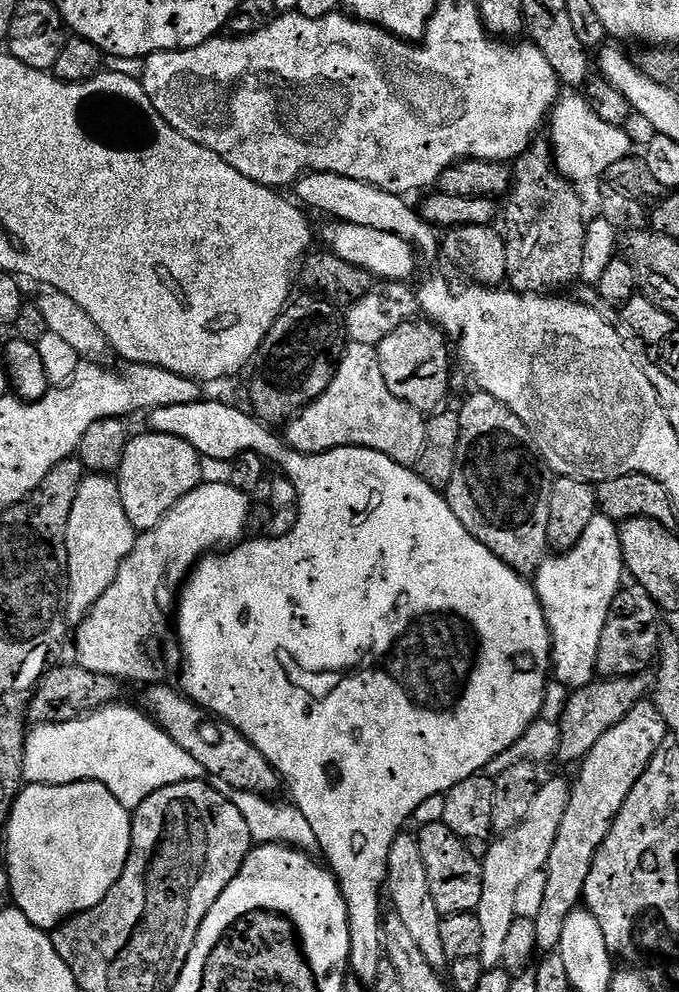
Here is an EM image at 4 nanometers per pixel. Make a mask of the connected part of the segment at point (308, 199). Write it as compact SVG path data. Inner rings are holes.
M309 172L301 176L294 185L294 191L297 196L295 199L313 213L325 212L326 215L332 216L328 218L342 224L370 226L370 230L386 230L390 234L398 234L398 238L407 240L421 253L432 252L435 248L437 251L437 229L427 224L419 211L407 204L404 196L396 196L393 192L387 192L373 184L358 182L354 178L330 172Z

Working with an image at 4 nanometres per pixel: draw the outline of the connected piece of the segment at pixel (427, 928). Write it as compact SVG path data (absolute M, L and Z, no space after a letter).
M408 832L400 833L390 848L387 859L386 890L392 898L391 907L405 923L406 930L412 935L414 942L426 960L437 970L443 969L448 962L442 945L441 922L443 917L434 903L433 895L430 894L429 879L426 875L426 866L423 865L419 839L409 835Z

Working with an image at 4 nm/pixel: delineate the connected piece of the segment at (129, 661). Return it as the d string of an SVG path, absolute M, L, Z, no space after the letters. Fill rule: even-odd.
M201 482L164 515L164 520L158 522L158 526L154 526L149 532L139 533L134 550L126 558L126 562L122 562L110 590L106 590L106 594L98 598L92 611L75 629L74 640L76 636L76 652L80 655L80 667L94 674L114 676L121 682L137 680L138 683L144 684L143 686L167 681L168 639L171 636L173 639L174 636L174 609L178 604L178 593L205 554L216 549L227 549L245 535L249 507L249 493L236 489L232 483Z

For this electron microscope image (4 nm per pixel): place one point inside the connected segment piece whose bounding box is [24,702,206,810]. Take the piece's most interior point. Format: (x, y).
(120, 748)

